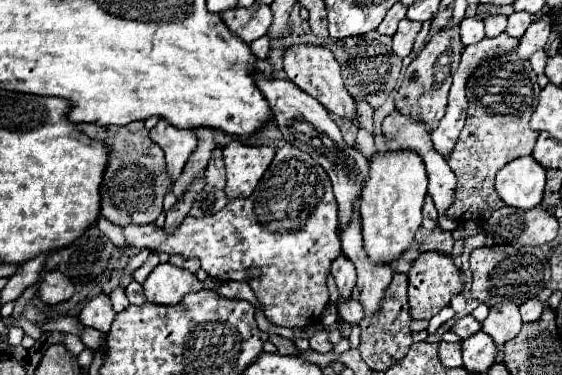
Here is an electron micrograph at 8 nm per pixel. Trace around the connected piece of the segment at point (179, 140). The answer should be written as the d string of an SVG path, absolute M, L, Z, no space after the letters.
M159 120L157 126L151 128L151 140L155 140L163 148L165 162L167 162L167 174L171 182L175 182L181 176L181 170L187 158L197 148L195 132L171 126L167 120Z

